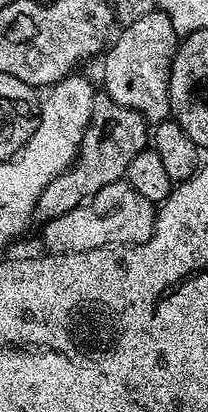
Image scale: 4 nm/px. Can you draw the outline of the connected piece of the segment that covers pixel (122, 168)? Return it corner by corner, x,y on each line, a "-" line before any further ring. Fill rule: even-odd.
104,92
95,93
90,126
82,137
78,156
64,173
56,176
48,188
44,188
44,192
40,192
37,217
45,220
64,216
64,212
72,212
72,208
96,196
100,188
108,188
108,184
123,181
128,164
132,164
132,159
140,156
140,152
147,149
147,146
148,123
140,116
140,112
132,112
132,108
116,104
116,100

